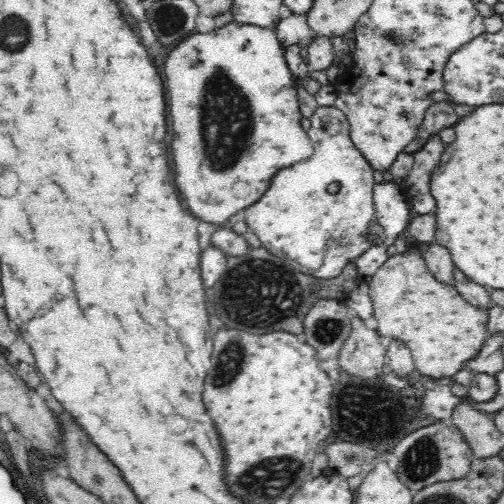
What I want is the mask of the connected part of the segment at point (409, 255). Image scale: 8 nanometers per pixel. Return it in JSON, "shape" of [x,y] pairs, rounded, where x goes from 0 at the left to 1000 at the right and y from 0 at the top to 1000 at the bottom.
{"shape":[[[835,494],[786,502],[770,512],[770,518],[734,550],[732,585],[740,603],[740,627],[736,641],[746,647],[754,671],[766,663],[778,675],[802,679],[821,706],[825,740],[835,740],[857,750],[895,748],[917,734],[921,718],[940,710],[966,673],[964,639],[968,617],[948,615],[933,607],[901,571],[873,562],[853,542]]]}

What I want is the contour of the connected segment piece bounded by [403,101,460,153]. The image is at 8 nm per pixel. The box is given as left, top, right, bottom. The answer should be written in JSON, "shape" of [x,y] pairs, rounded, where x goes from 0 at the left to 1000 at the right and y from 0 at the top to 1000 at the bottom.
{"shape":[[[885,200],[859,202],[843,224],[839,242],[827,258],[825,274],[802,292],[804,304],[823,304],[833,298],[849,276],[865,268],[877,254],[901,252],[913,232],[901,218],[901,208]]]}

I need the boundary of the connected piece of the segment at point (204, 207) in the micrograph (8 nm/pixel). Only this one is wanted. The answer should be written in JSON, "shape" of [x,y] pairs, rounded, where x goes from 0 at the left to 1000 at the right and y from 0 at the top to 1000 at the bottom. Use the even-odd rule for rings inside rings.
{"shape":[[[464,42],[429,58],[425,63],[381,65],[369,73],[365,83],[357,83],[329,115],[325,147],[329,147],[329,171],[333,171],[333,214],[337,214],[337,230],[341,230],[341,266],[345,266],[345,274],[337,282],[337,306],[341,306],[341,317],[345,317],[349,369],[353,369],[353,381],[361,381],[361,397],[369,401],[369,409],[377,413],[377,421],[393,437],[440,448],[450,437],[456,437],[458,429],[512,401],[532,377],[540,353],[548,349],[554,337],[609,319],[619,310],[621,282],[597,248],[603,230],[595,224],[589,188],[589,179],[595,175],[593,159],[581,151],[573,137],[565,99],[567,95],[556,85],[544,56],[478,48]]]}

